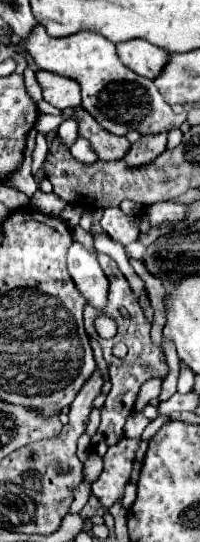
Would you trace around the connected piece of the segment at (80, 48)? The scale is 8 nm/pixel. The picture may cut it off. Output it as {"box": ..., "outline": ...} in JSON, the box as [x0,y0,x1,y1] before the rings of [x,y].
{"box":[26,25,184,135],"outline":[[[38,25],[26,39],[26,51],[32,55],[40,69],[78,81],[82,85],[82,107],[106,131],[114,135],[126,135],[130,129],[148,135],[156,131],[170,131],[172,127],[180,127],[184,123],[182,115],[176,115],[172,107],[162,99],[154,81],[140,77],[132,69],[128,69],[120,61],[116,45],[108,39],[102,39],[102,35],[98,33],[80,31],[78,35],[56,39],[50,37],[42,25]]]}

